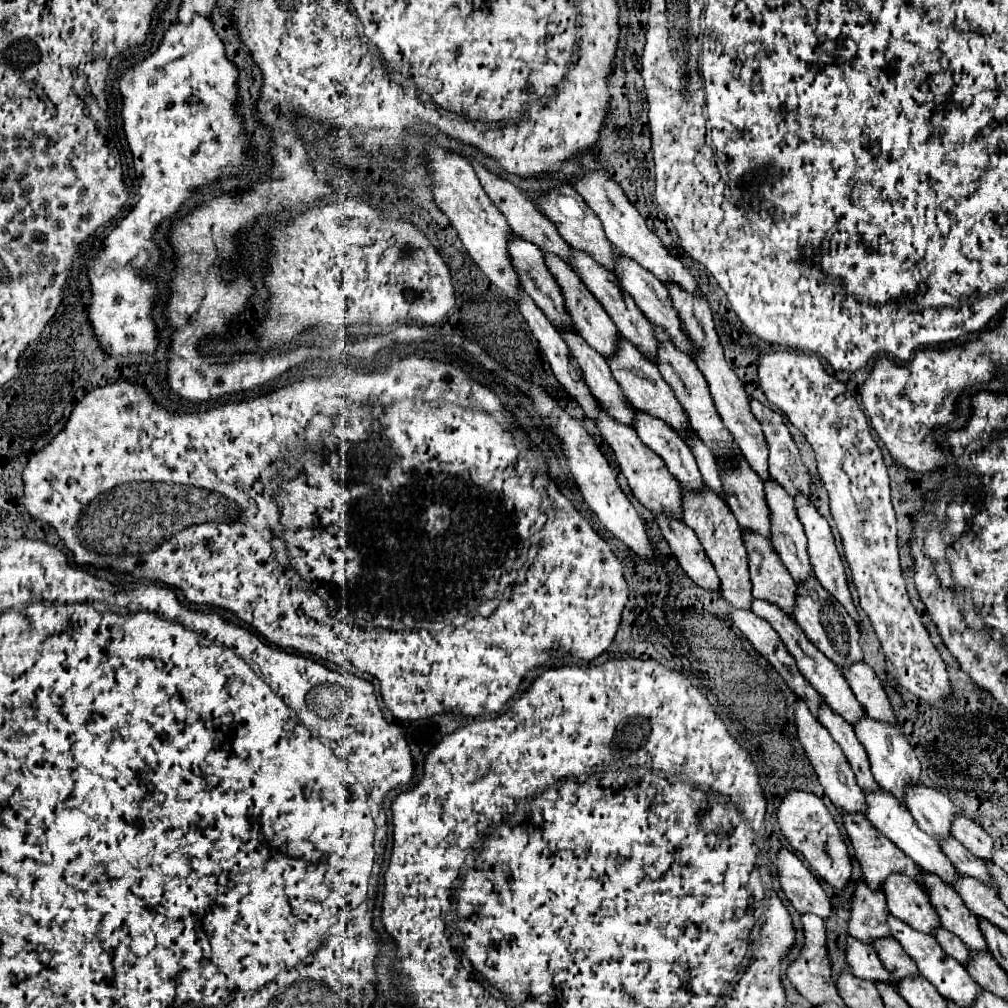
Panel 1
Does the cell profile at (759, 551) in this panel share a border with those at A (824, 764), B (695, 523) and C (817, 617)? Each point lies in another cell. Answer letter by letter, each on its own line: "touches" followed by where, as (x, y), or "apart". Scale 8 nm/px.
A: apart
B: touches (748, 563)
C: touches (795, 603)

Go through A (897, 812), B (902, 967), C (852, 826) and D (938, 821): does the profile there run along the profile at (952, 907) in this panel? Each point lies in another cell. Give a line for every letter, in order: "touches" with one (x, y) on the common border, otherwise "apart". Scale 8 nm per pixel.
A: touches (940, 878)
B: apart
C: touches (922, 879)
D: apart

